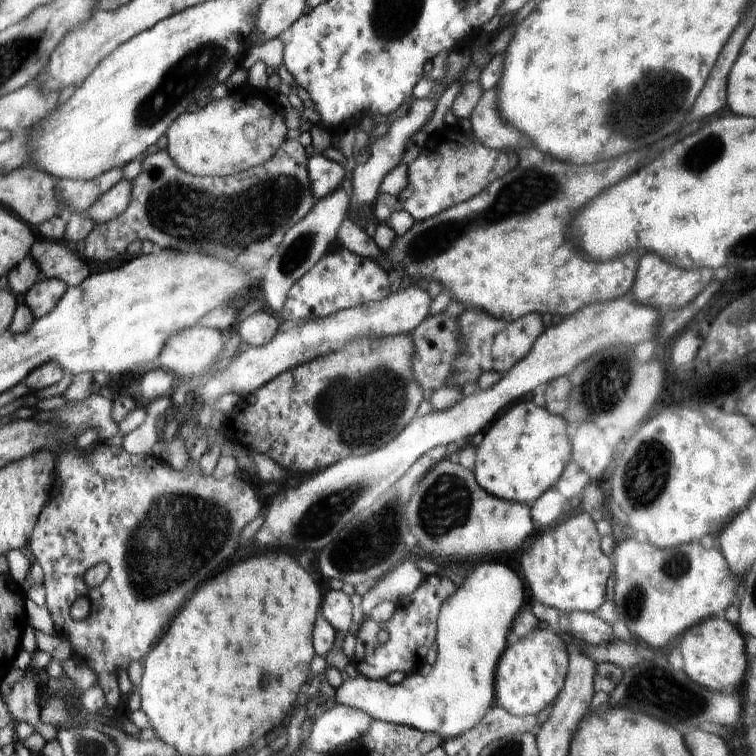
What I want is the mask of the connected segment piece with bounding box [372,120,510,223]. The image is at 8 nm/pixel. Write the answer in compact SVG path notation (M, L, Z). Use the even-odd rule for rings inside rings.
M457 120L453 125L444 125L431 132L418 157L408 165L408 183L398 195L378 193L372 206L372 215L384 223L390 214L404 210L416 222L432 218L443 210L476 196L497 178L510 170L510 156L484 146L476 137L466 134Z

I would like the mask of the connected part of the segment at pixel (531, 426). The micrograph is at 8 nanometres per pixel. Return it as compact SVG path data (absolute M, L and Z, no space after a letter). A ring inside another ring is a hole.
M527 397L509 406L484 433L475 440L474 476L488 494L507 501L531 505L543 492L556 485L568 463L572 461L571 431L563 416L552 414L546 406L538 406Z

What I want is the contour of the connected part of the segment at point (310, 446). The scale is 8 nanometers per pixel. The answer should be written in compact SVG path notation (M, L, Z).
M410 334L356 338L338 352L286 370L242 398L235 410L223 414L222 432L227 441L268 456L288 473L321 471L346 456L374 452L406 428L423 400L412 374L413 360Z

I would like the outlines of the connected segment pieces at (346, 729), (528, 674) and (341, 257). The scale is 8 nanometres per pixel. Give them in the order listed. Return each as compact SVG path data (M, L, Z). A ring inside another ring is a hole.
M335 704L313 719L305 747L327 753L366 734L372 722L374 718L364 710Z
M548 626L536 627L518 642L509 645L501 654L494 677L496 704L514 716L539 714L556 700L562 690L569 667L566 644L557 630Z
M331 247L288 291L279 319L294 322L320 319L342 309L349 309L386 298L390 291L391 277L371 258L361 257L346 247Z

